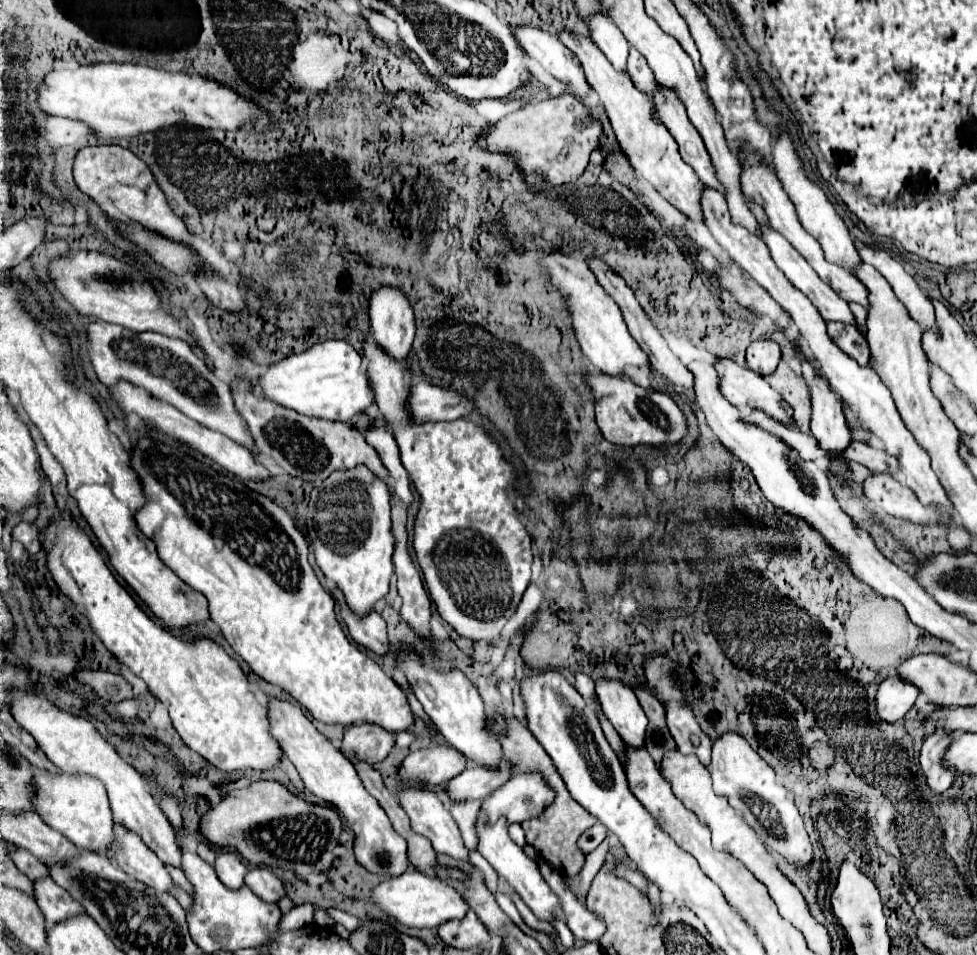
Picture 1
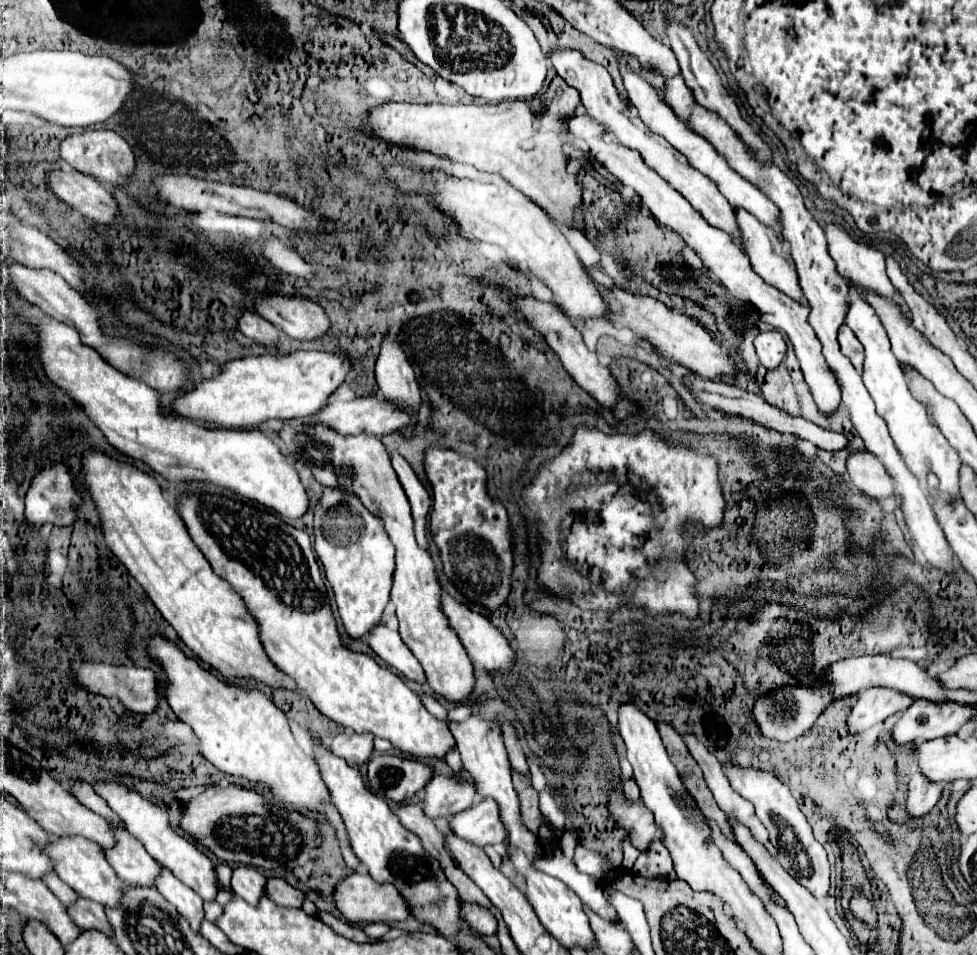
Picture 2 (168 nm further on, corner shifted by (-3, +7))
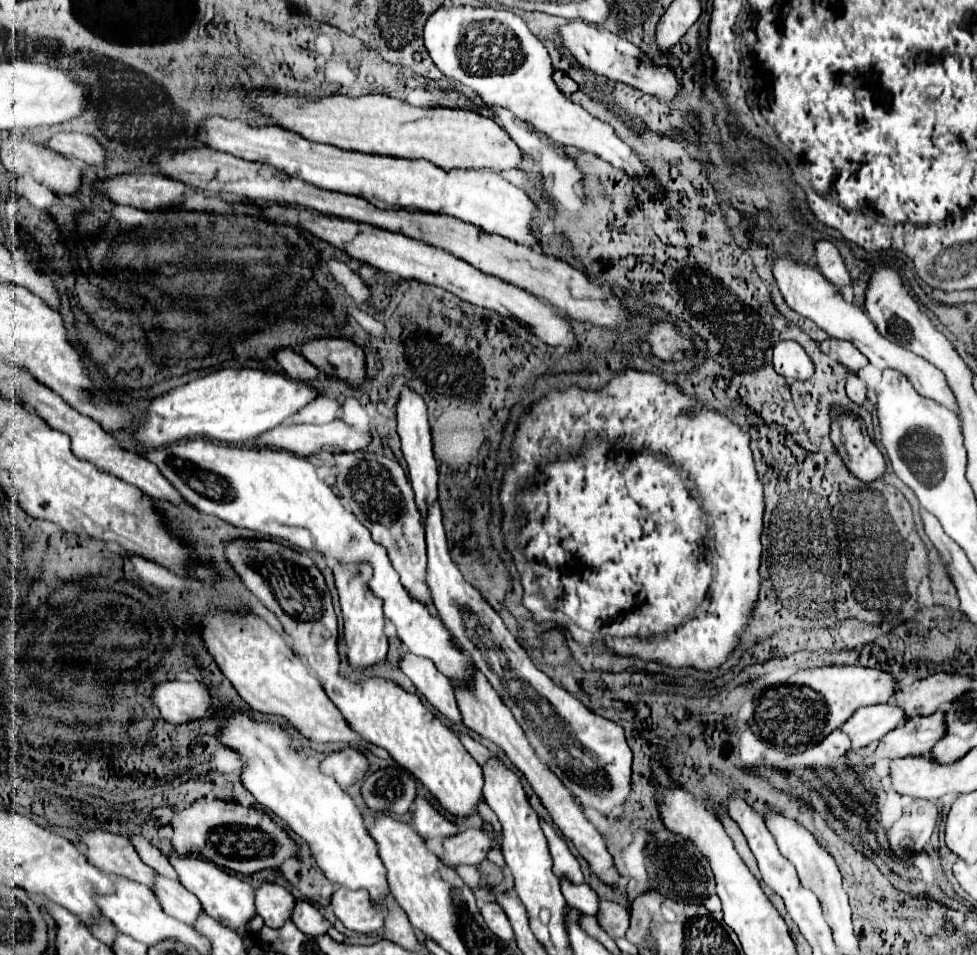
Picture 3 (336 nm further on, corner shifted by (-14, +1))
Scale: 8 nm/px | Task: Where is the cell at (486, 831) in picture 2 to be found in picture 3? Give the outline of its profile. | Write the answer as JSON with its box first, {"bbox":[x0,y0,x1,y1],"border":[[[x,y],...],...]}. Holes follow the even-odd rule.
{"bbox":[440,829,494,869],"border":[[[468,829],[442,841],[444,853],[440,855],[440,861],[454,869],[460,865],[480,865],[492,843],[494,839],[484,829]]]}

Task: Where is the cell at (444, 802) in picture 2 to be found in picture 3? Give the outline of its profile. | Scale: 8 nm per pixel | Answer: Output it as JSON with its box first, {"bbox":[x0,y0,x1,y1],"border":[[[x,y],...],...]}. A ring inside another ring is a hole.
{"bbox":[412,797,458,841],"border":[[[418,797],[414,801],[414,811],[412,811],[412,823],[416,833],[428,841],[428,839],[436,839],[436,837],[450,837],[456,835],[458,827],[444,819],[444,815],[424,797]]]}

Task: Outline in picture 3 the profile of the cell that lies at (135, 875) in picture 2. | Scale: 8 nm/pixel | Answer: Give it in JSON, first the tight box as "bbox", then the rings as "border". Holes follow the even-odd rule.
{"bbox":[154,875,202,925],"border":[[[156,875],[158,881],[154,885],[154,895],[158,897],[162,909],[166,909],[168,915],[176,917],[178,921],[184,921],[186,925],[194,925],[194,921],[202,913],[202,903],[194,893],[190,893],[182,883],[170,881],[162,875]]]}

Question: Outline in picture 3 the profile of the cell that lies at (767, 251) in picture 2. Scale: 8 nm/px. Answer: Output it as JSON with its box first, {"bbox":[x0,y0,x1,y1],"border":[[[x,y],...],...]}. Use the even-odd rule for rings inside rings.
{"bbox":[774,257,954,409],"border":[[[776,257],[774,259],[774,277],[778,281],[778,287],[788,303],[788,307],[792,307],[796,313],[814,321],[830,337],[850,341],[874,367],[878,367],[878,369],[888,367],[888,369],[900,371],[902,375],[908,377],[908,381],[914,385],[914,389],[920,395],[934,399],[942,405],[950,405],[954,409],[954,395],[950,393],[950,387],[946,385],[946,379],[942,377],[942,373],[938,373],[938,369],[934,369],[934,365],[930,365],[928,361],[922,361],[922,357],[910,353],[908,349],[894,345],[892,341],[886,341],[886,337],[882,337],[878,333],[878,329],[870,321],[870,317],[862,309],[858,309],[854,303],[846,303],[844,295],[822,273],[816,273],[816,269],[800,265],[790,257]]]}

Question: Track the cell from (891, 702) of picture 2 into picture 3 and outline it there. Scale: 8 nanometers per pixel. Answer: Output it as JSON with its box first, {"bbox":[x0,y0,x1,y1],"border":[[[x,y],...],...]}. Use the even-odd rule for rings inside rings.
{"bbox":[842,705,904,749],"border":[[[872,705],[858,709],[844,725],[842,731],[850,737],[852,749],[866,747],[878,739],[882,739],[890,729],[904,723],[902,711],[896,705]]]}

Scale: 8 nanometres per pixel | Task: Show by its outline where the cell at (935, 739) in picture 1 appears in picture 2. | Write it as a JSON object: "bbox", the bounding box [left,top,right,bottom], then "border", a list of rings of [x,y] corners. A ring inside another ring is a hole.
{"bbox":[907,771,943,817],"border":[[[921,771],[913,773],[909,781],[909,797],[907,797],[907,813],[909,817],[923,817],[927,815],[933,805],[941,799],[943,783],[935,783],[927,779]]]}

